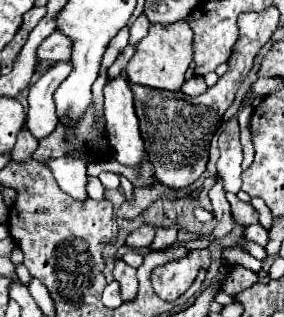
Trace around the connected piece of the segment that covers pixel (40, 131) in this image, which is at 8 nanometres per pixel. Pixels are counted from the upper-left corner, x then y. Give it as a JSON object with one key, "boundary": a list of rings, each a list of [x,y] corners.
{"boundary":[[[58,61],[54,63],[32,87],[28,95],[28,119],[26,119],[26,129],[36,137],[44,139],[50,135],[56,125],[58,117],[54,115],[54,91],[56,87],[70,75],[72,63],[70,61]]]}

